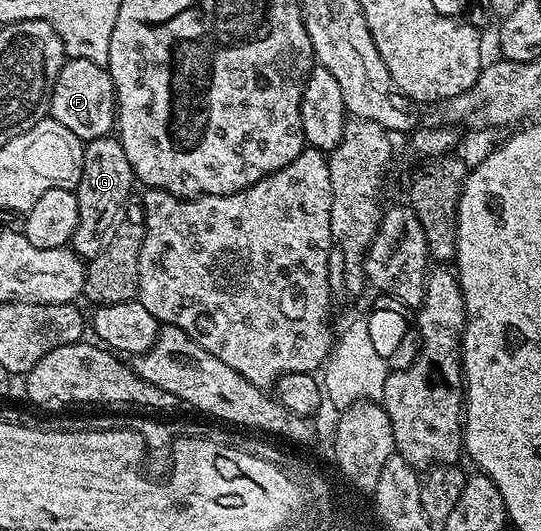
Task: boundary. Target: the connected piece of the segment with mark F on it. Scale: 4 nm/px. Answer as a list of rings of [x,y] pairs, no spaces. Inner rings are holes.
[[[67,58],[57,80],[51,83],[49,91],[49,114],[56,118],[69,132],[82,138],[84,143],[94,138],[106,138],[116,129],[117,107],[115,85],[106,66],[93,64],[93,60]]]

